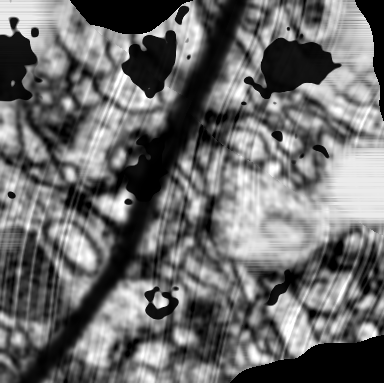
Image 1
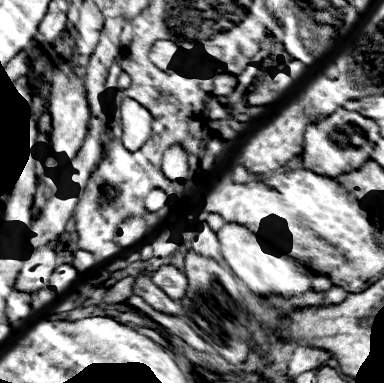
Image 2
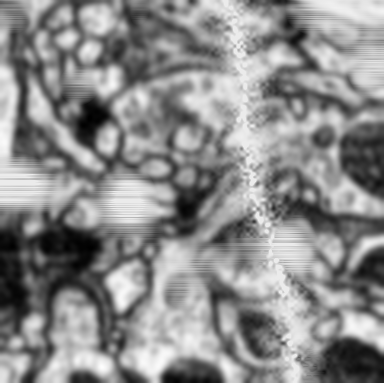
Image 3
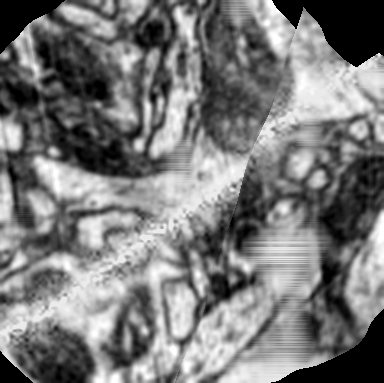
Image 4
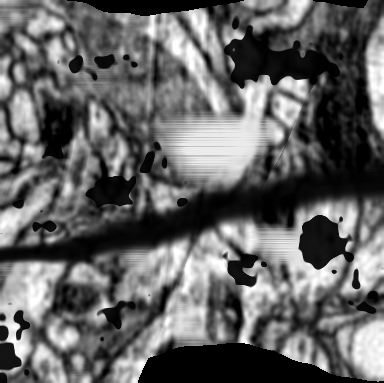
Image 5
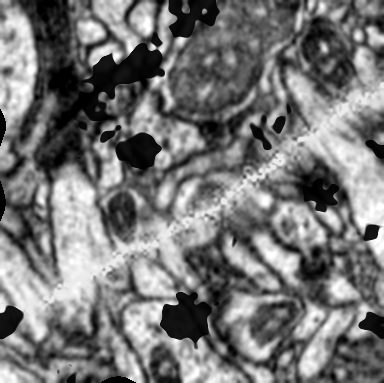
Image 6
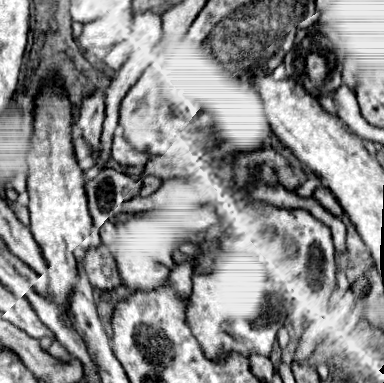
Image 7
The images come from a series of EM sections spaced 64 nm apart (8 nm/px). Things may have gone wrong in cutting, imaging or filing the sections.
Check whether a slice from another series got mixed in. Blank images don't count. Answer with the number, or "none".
1

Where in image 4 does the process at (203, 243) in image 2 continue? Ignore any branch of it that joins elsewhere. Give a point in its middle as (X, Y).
(201, 282)

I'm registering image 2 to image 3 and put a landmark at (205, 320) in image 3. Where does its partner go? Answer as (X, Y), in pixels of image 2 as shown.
(315, 188)

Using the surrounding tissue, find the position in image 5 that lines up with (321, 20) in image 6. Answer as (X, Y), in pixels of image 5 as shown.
(56, 56)

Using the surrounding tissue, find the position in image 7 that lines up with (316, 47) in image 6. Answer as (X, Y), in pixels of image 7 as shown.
(308, 62)

